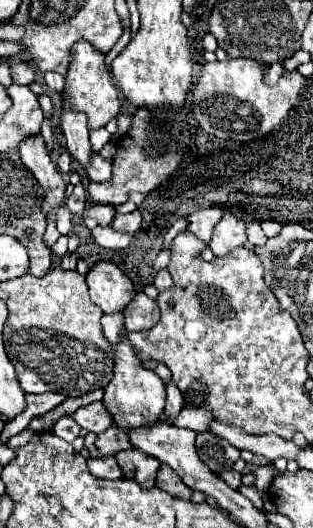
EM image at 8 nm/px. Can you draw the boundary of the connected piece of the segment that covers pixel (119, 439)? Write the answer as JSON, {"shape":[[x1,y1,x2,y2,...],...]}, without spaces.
{"shape":[[110,427,106,433,98,435,94,445,102,455,114,455,118,451,130,449,130,443,126,443,126,431,122,431,120,427]]}

